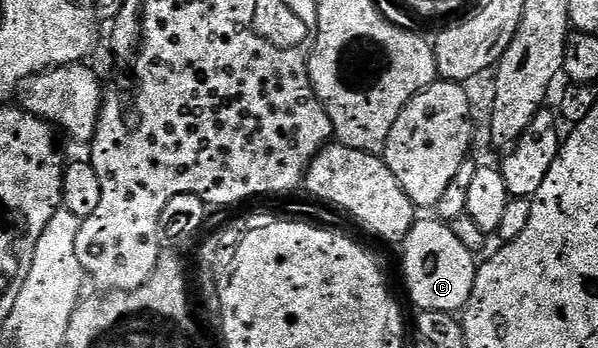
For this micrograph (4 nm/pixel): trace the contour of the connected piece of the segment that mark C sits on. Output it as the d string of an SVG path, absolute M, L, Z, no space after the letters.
M437 218L415 219L401 248L402 272L406 275L406 288L410 291L410 300L415 304L415 309L461 313L470 301L479 261L475 253L470 252L460 238L456 238L453 227Z

